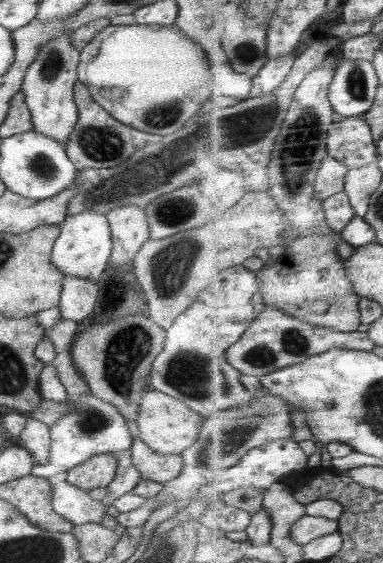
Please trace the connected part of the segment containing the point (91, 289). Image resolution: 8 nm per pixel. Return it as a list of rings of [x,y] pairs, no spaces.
[[[67,274],[64,276],[58,306],[61,318],[84,324],[94,310],[97,299],[97,282]]]

